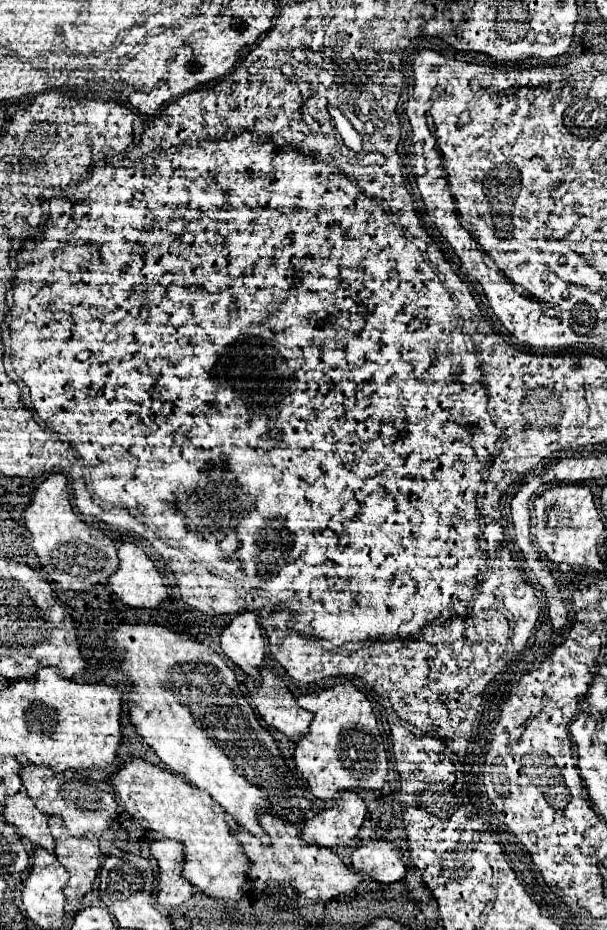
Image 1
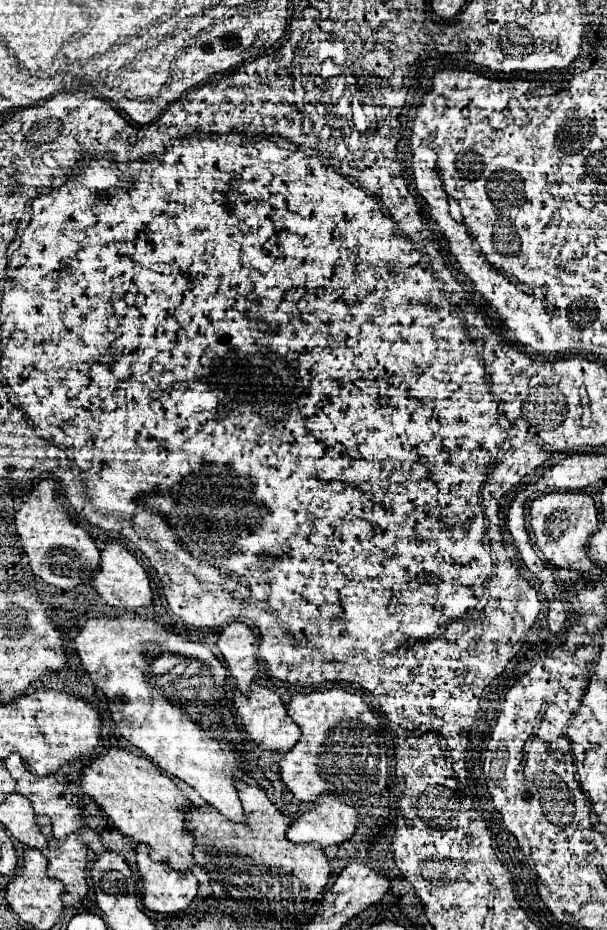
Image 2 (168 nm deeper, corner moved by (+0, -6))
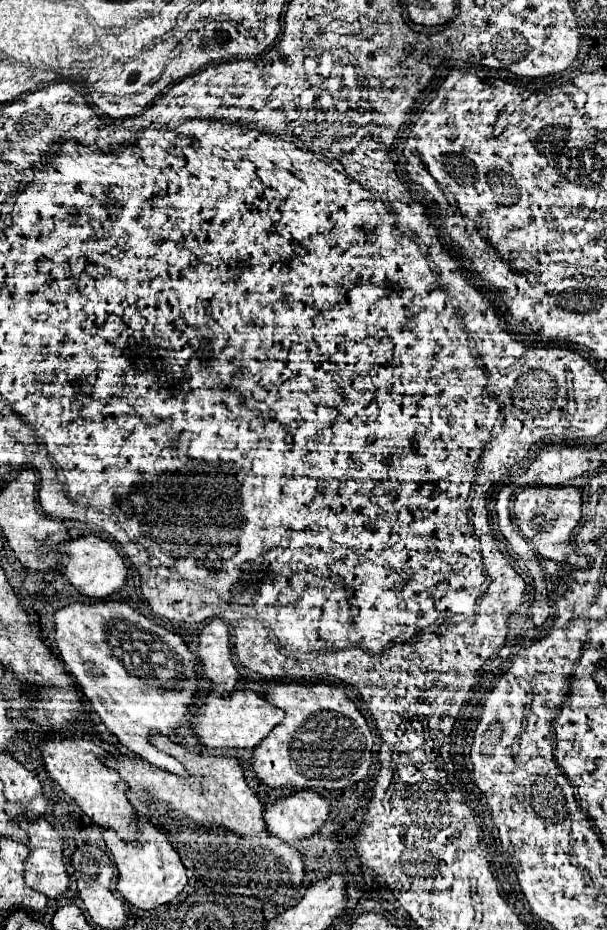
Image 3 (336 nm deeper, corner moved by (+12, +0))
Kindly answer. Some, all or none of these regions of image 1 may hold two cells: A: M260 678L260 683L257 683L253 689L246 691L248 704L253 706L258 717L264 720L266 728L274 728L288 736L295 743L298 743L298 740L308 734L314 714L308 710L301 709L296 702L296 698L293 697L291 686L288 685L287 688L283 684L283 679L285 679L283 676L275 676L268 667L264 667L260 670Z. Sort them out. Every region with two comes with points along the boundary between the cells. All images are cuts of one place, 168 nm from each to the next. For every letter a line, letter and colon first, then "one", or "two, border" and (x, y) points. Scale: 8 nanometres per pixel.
A: one

